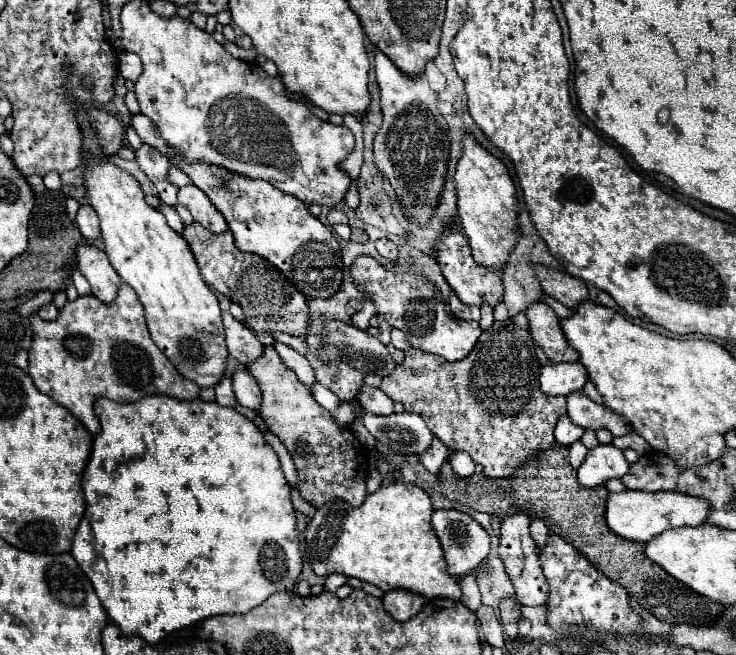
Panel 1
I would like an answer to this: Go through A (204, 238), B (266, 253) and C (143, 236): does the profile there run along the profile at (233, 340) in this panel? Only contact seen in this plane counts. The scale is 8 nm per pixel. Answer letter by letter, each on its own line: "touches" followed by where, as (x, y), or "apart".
A: touches (249, 327)
B: apart
C: touches (224, 334)

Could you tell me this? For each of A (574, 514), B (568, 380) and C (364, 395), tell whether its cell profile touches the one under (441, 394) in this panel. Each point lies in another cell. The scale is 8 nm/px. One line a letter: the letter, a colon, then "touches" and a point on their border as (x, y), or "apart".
A: touches (521, 467)
B: touches (542, 390)
C: touches (386, 394)

